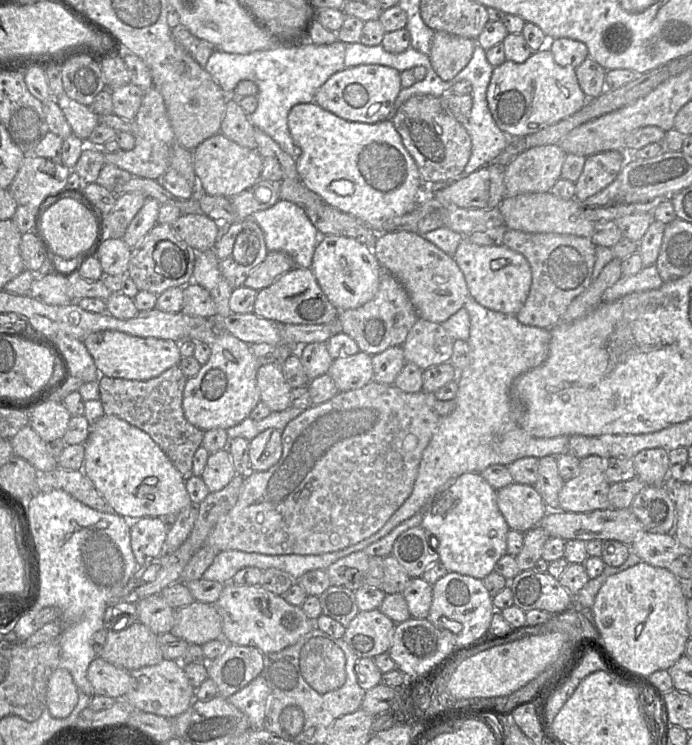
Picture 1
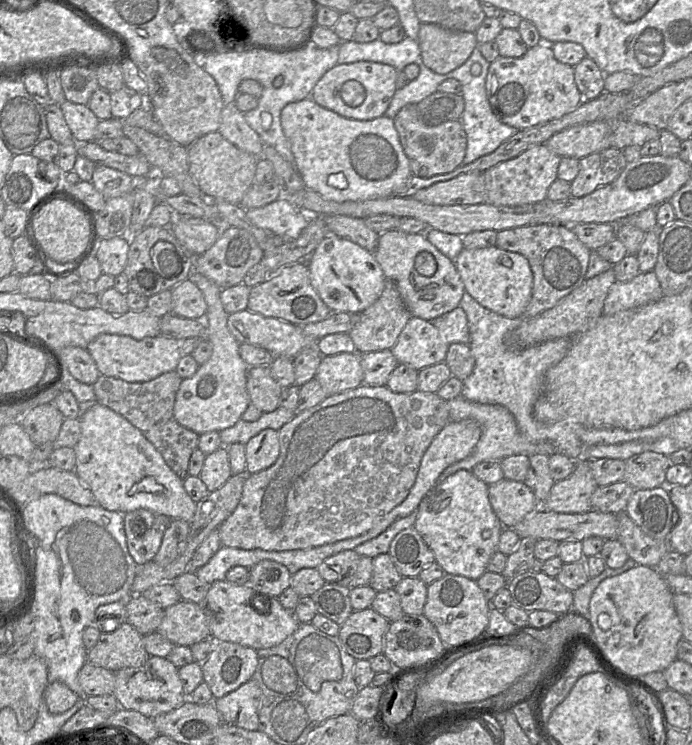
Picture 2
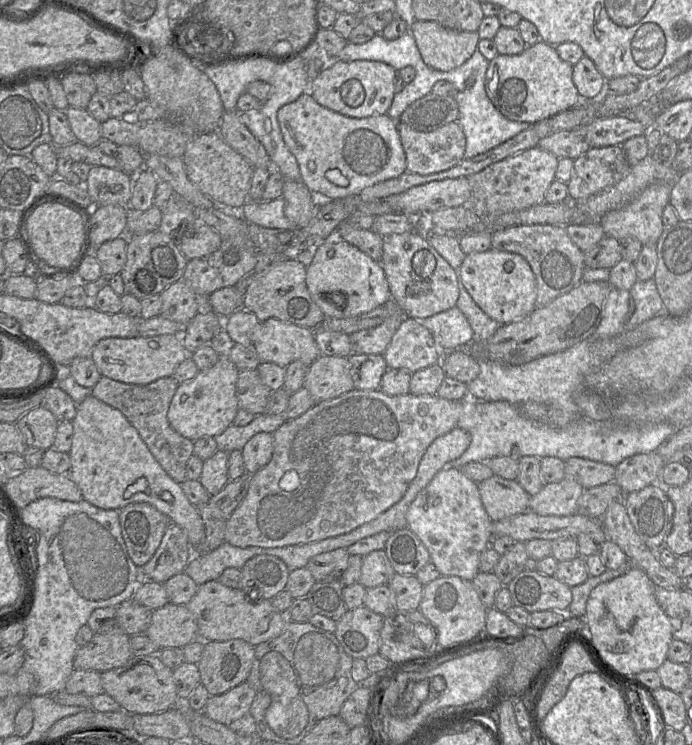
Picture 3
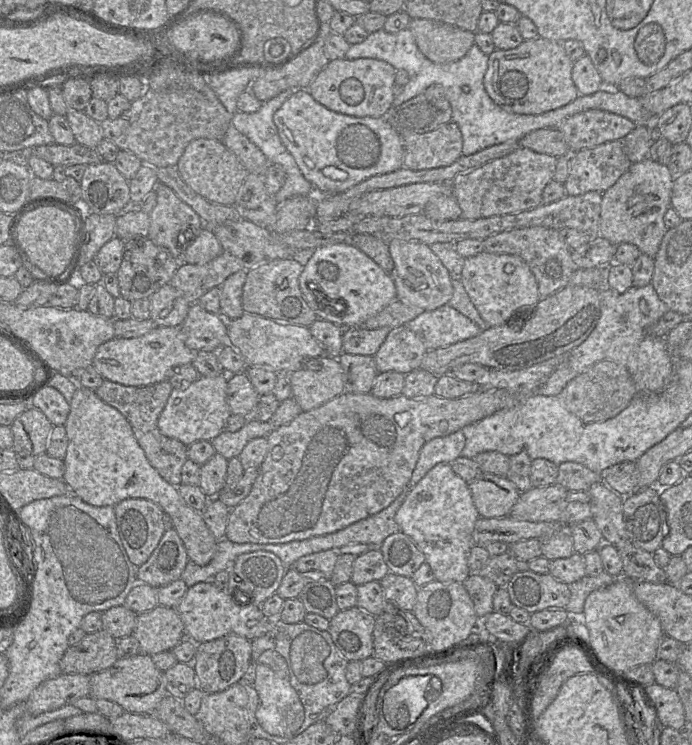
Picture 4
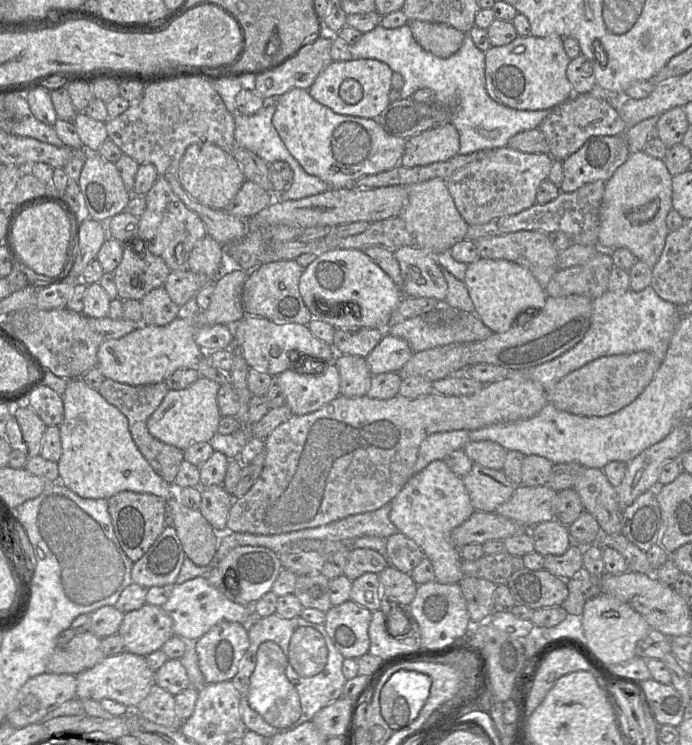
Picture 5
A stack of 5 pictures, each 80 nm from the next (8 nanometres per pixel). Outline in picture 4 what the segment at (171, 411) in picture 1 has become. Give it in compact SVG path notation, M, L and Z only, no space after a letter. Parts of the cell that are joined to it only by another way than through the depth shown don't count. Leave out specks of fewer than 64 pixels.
M105 379L95 390L95 393L105 403L116 408L128 420L150 465L165 481L178 487L182 485L182 466L188 459L187 446L177 439L163 435L157 424L172 390L173 387L168 380L148 386L125 386Z

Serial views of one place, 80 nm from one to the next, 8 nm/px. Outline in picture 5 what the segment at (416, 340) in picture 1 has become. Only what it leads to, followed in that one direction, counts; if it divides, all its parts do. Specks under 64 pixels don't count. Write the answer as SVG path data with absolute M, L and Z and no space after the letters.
M385 333L381 341L366 357L372 375L386 372L400 374L403 366L413 356L409 344L398 337Z

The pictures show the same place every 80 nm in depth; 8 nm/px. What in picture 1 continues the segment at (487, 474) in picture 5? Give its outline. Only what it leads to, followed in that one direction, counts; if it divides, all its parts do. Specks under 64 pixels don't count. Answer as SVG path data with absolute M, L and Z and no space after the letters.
M512 482L497 490L496 499L509 528L521 533L537 526L549 511L532 485Z

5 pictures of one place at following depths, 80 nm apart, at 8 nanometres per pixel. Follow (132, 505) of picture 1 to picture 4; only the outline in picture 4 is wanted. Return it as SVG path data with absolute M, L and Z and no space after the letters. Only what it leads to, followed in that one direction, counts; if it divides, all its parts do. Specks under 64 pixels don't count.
M78 386L69 405L70 412L64 425L68 446L63 459L63 480L69 491L93 506L115 506L128 498L144 498L157 503L171 516L173 527L183 541L189 559L200 566L208 564L216 553L218 540L206 525L202 511L188 506L179 495L178 488L165 481L150 465L128 420L116 408L100 399L95 391L86 387Z

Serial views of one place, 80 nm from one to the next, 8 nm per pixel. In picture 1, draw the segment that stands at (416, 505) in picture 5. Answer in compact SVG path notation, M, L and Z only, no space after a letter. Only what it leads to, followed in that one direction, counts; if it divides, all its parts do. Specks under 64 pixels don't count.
M464 473L436 495L424 508L420 526L436 539L439 561L448 572L456 572L483 580L494 571L497 561L507 554L507 534L510 528L498 508L496 492L497 490L480 473Z

